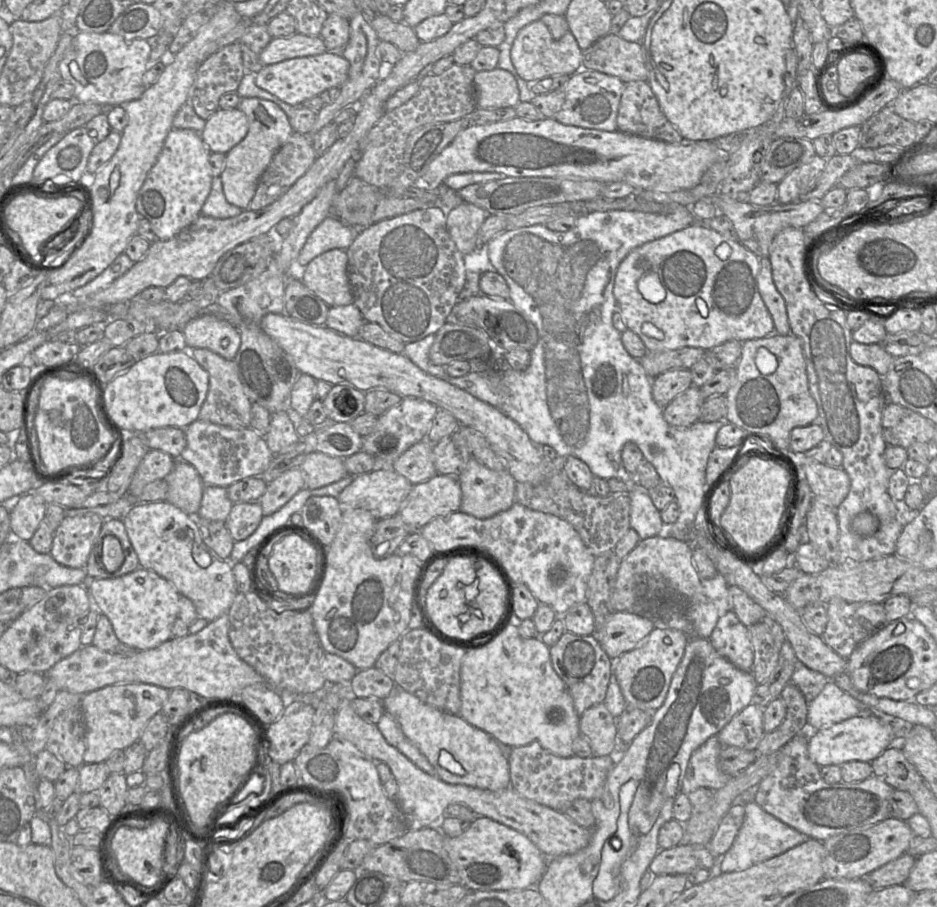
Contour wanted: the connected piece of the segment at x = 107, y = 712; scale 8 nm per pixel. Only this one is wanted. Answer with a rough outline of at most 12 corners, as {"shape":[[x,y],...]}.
{"shape":[[114,684],[82,696],[84,763],[139,738],[170,690]]}

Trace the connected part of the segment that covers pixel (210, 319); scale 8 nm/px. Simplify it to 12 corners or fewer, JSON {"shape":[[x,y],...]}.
{"shape":[[215,314],[182,329],[187,348],[233,360],[238,330]]}

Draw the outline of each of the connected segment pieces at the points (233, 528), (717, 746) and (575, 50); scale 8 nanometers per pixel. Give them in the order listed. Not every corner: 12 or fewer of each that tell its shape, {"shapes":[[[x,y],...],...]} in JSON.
{"shapes":[[[258,502],[235,503],[225,522],[235,542],[263,518]],[[714,735],[692,753],[680,793],[717,791],[733,778],[718,767]],[[541,20],[517,33],[510,56],[536,82],[572,75],[582,51],[570,30],[555,40]]]}

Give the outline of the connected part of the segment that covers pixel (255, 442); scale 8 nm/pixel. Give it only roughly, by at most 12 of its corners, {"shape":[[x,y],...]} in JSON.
{"shape":[[197,419],[179,460],[205,486],[262,475],[265,437]]}

